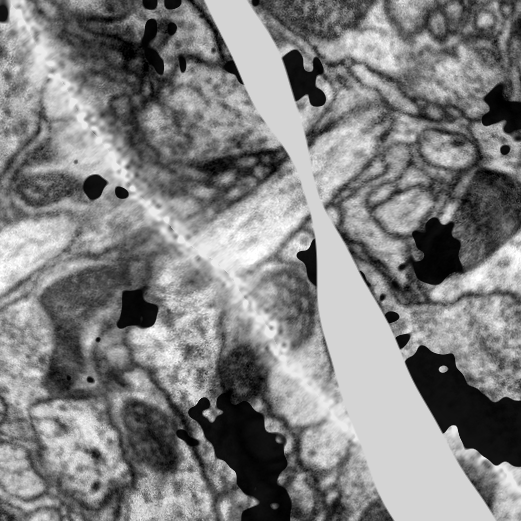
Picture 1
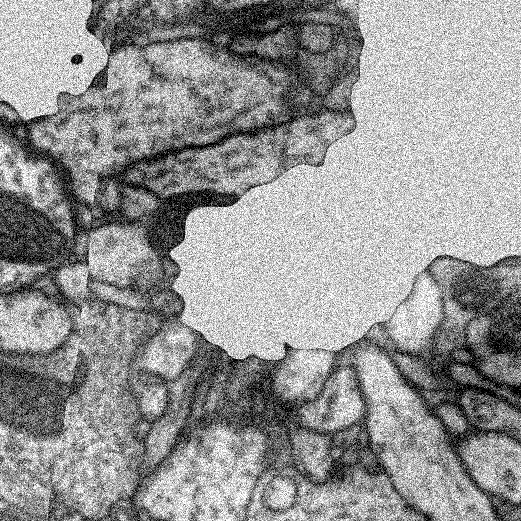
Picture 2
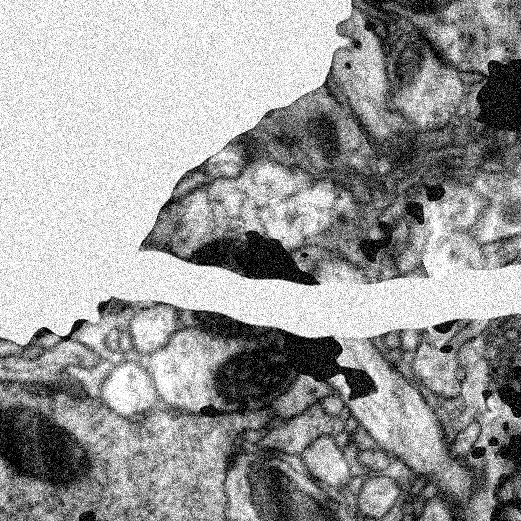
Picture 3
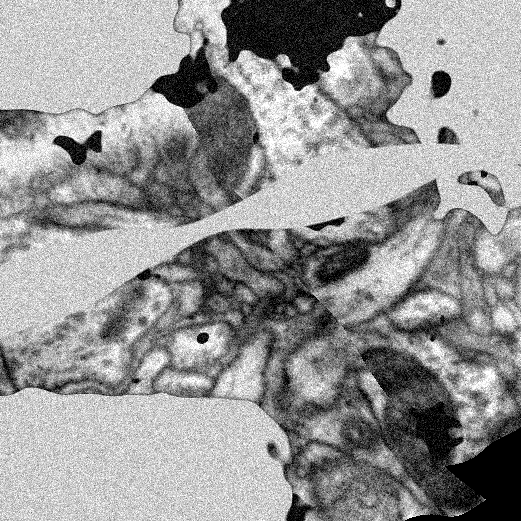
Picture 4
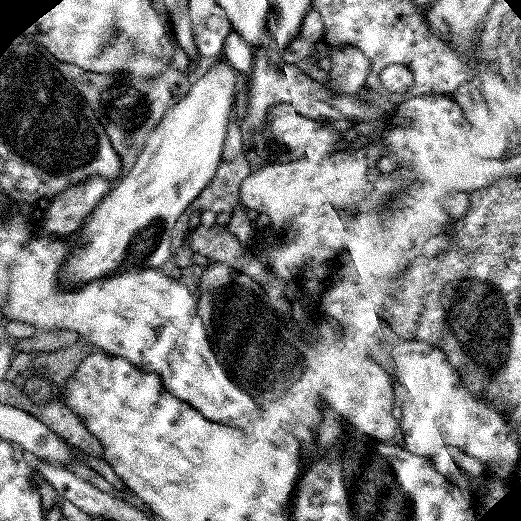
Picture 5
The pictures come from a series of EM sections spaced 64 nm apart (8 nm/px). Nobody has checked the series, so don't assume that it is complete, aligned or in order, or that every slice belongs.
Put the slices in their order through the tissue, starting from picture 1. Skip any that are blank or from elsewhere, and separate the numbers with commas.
1, 3, 4, 2, 5

